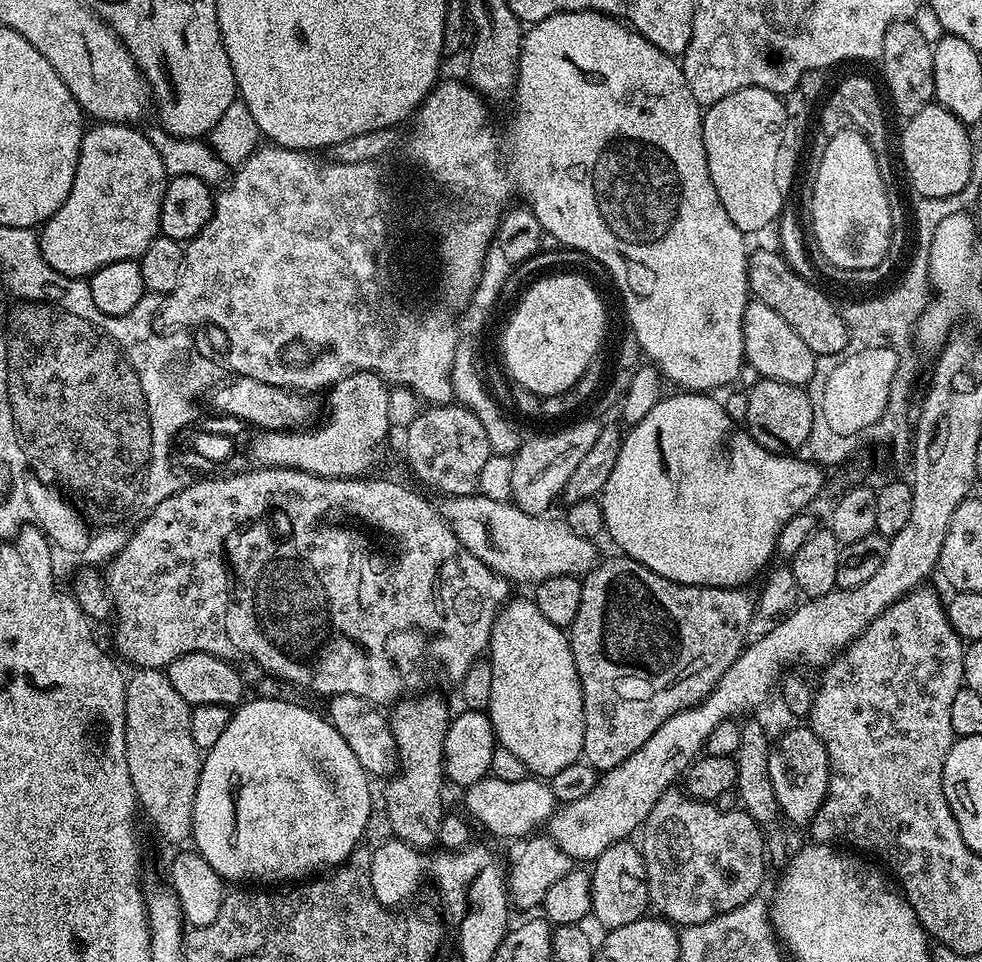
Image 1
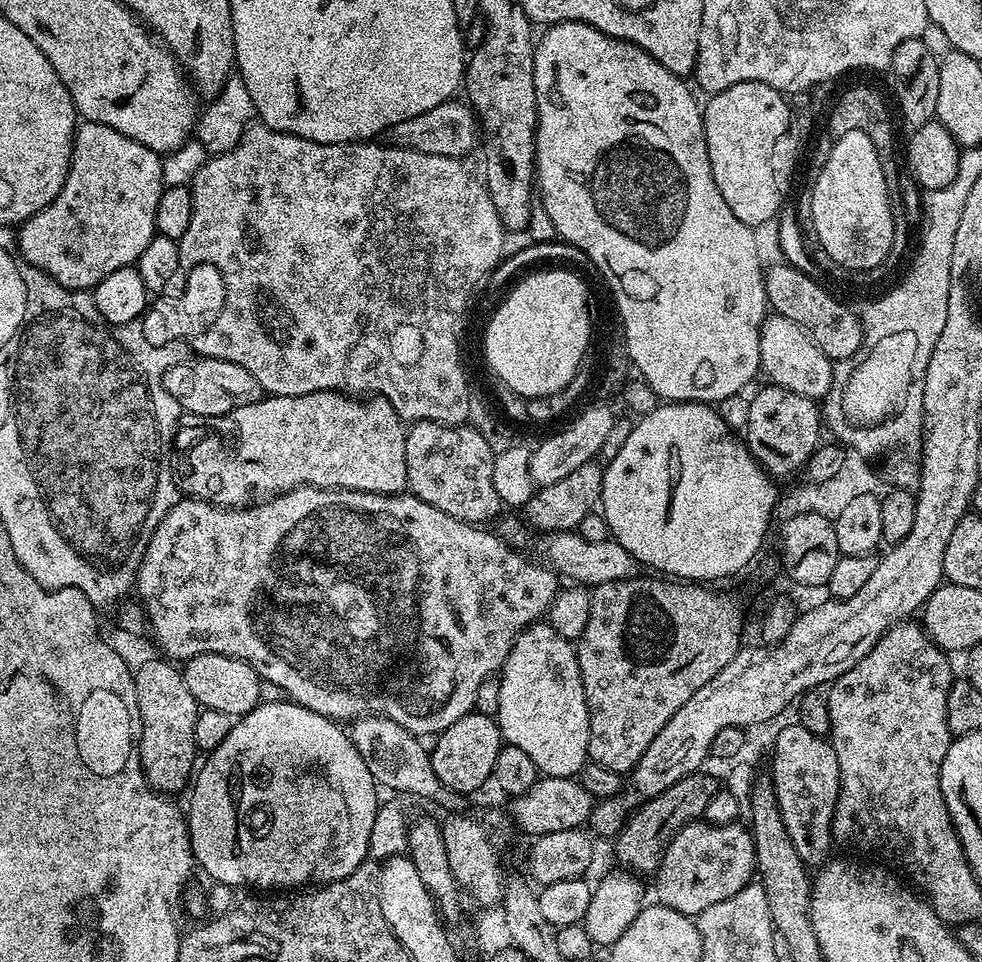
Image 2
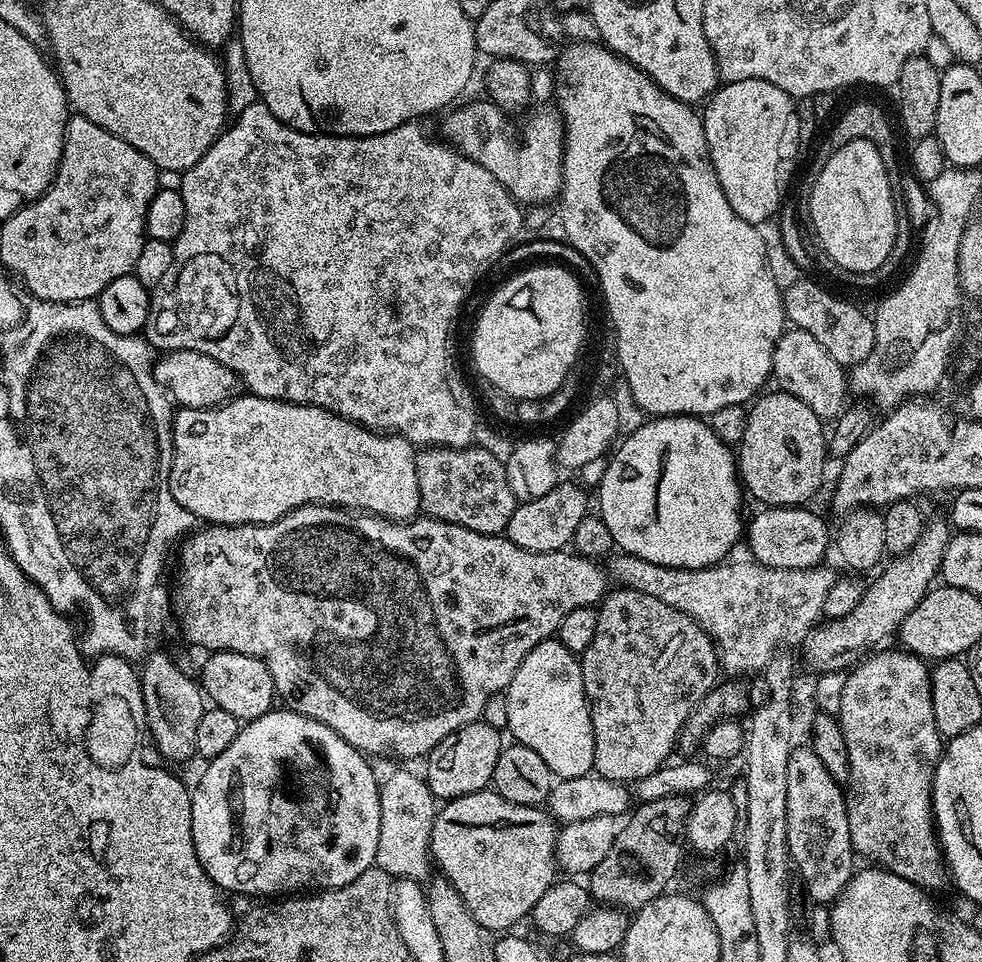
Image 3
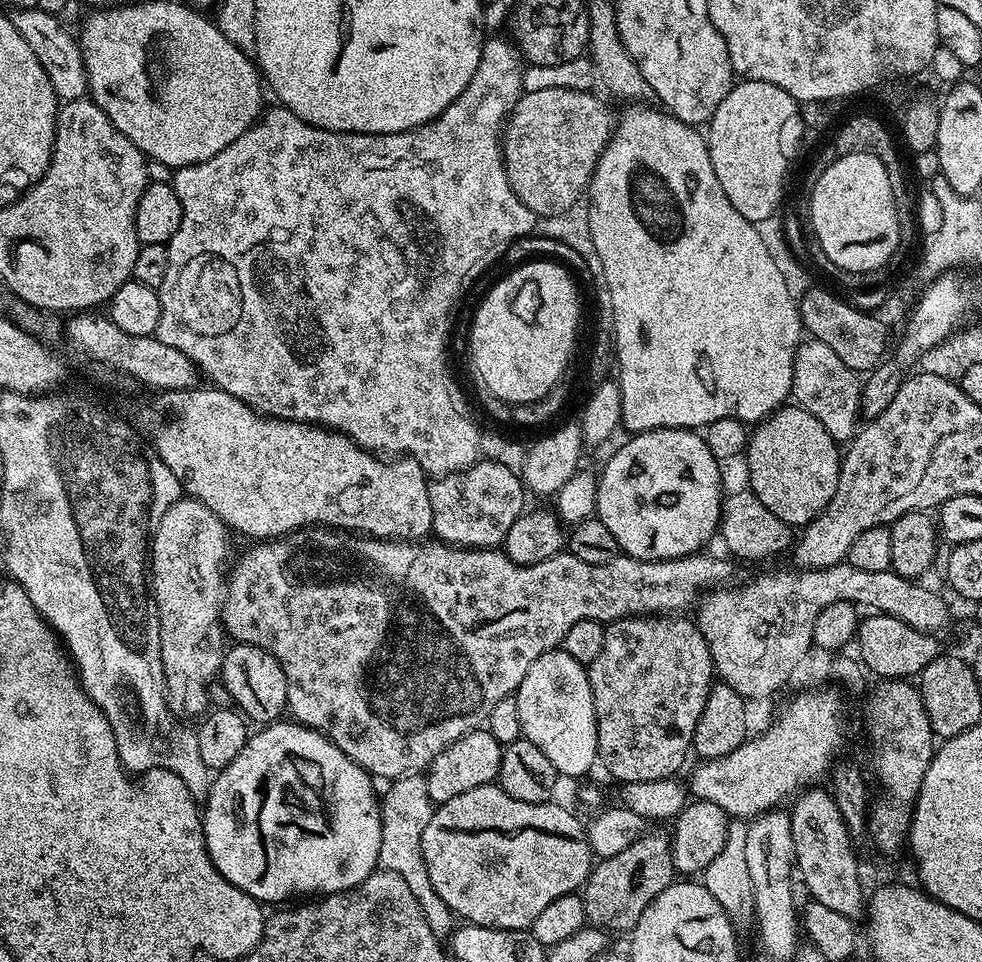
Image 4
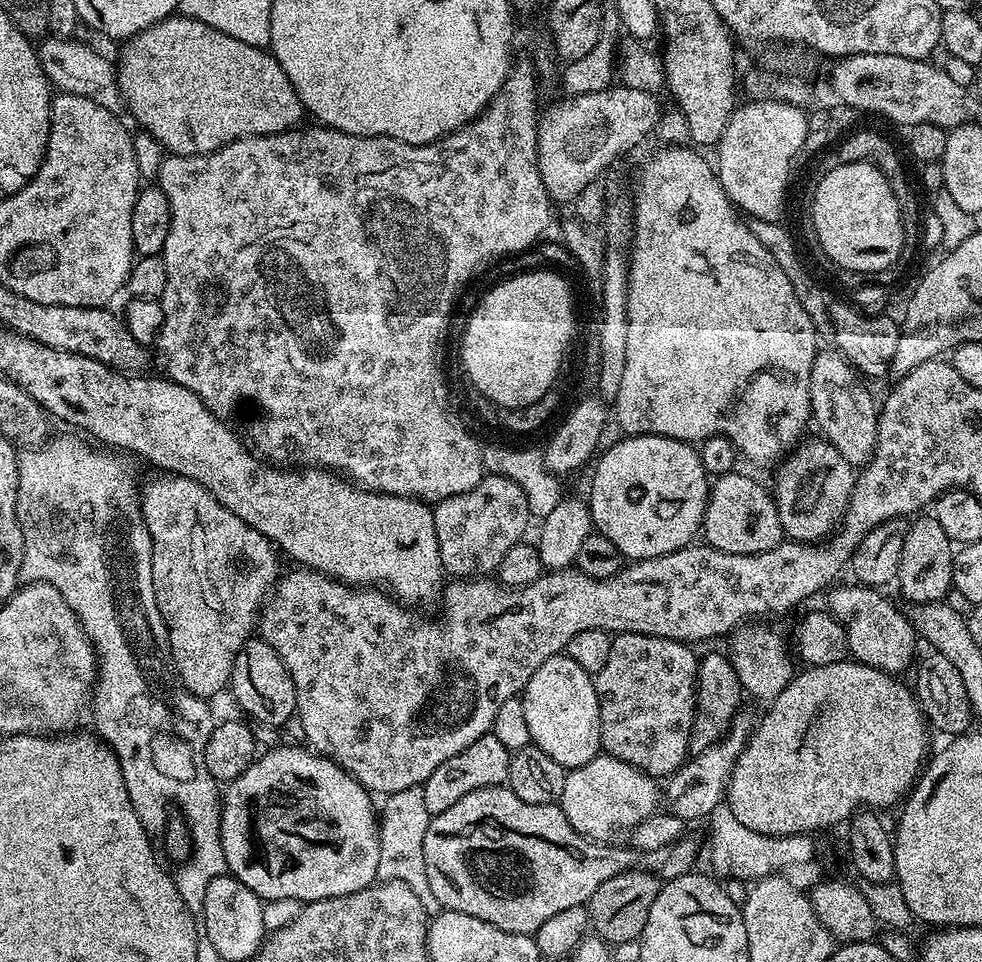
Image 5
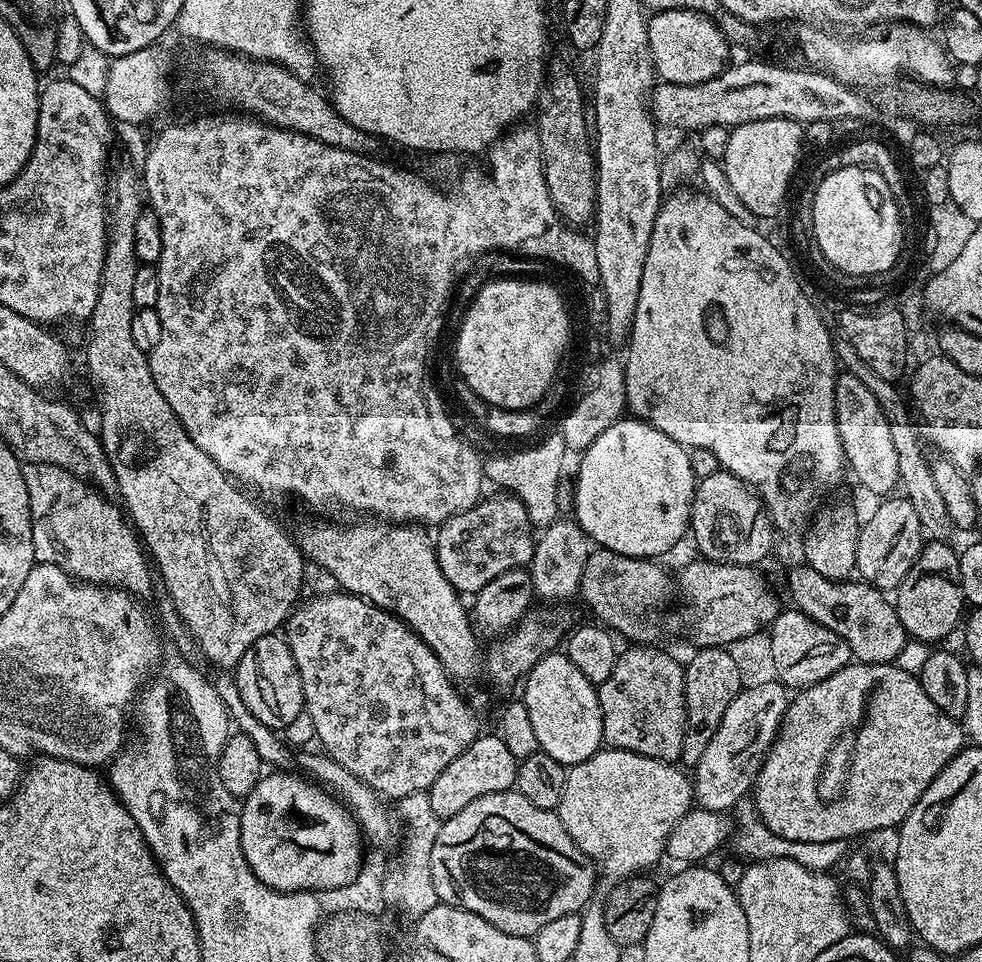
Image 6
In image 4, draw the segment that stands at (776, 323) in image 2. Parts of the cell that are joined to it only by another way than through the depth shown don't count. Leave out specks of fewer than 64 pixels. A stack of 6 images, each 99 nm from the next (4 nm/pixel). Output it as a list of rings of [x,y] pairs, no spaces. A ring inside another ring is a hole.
[[[805,339],[796,350],[794,358],[794,374],[792,375],[791,395],[796,396],[795,403],[806,409],[822,426],[826,426],[826,434],[837,442],[848,442],[855,437],[858,425],[861,423],[860,415],[860,389],[861,381],[857,373],[830,350],[820,340]]]

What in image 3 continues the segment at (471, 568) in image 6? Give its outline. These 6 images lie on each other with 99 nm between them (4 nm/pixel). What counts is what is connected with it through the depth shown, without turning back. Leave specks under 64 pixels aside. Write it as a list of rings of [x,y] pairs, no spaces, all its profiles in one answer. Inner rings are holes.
[[[424,446],[416,453],[416,469],[420,506],[425,517],[491,536],[499,536],[507,529],[518,501],[514,490],[510,490],[504,461],[494,458],[494,454],[479,446]]]

